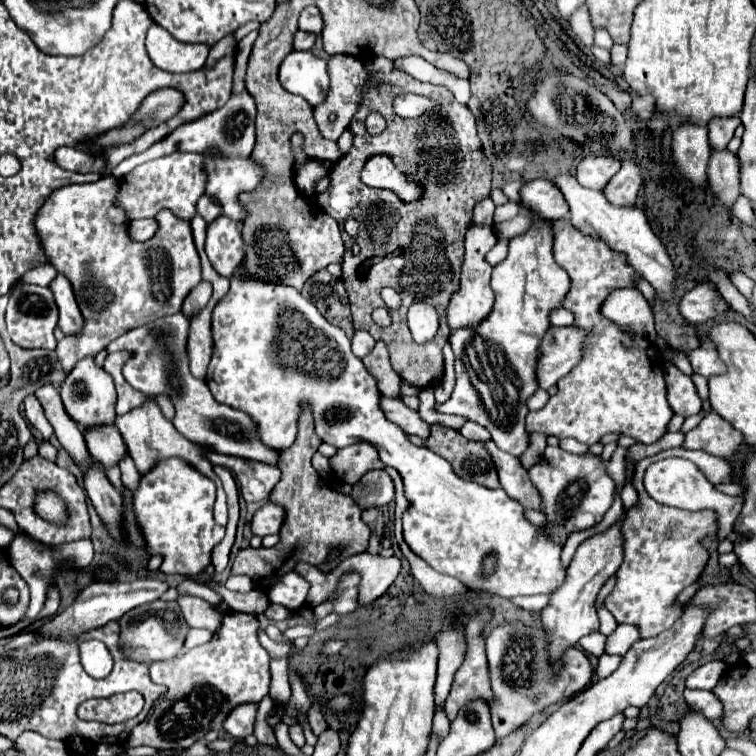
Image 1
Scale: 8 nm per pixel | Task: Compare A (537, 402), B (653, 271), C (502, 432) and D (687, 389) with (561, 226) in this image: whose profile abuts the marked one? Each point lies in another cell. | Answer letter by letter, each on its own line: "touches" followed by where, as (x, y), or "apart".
A: touches (542, 407)
B: touches (609, 245)
C: touches (558, 263)
D: touches (666, 391)

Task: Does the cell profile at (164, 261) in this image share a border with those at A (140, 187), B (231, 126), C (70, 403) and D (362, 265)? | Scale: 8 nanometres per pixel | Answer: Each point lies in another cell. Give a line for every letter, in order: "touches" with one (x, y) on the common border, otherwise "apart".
A: touches (119, 206)
B: touches (114, 176)
C: touches (78, 361)
D: apart

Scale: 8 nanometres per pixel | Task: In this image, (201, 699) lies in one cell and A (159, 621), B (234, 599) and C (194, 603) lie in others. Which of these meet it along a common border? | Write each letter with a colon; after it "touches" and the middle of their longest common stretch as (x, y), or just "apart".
A: touches (167, 660)
B: touches (243, 611)
C: touches (220, 623)

